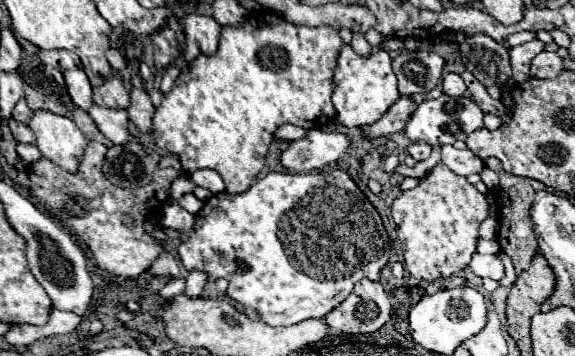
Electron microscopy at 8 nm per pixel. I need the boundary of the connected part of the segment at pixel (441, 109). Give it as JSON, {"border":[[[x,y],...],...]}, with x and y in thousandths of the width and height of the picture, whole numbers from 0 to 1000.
{"border":[[[765,267],[762,284],[734,284],[713,340],[706,346],[706,379],[713,396],[741,396],[744,407],[779,407],[790,396],[810,396],[810,385],[838,357],[842,317],[817,272]]]}

